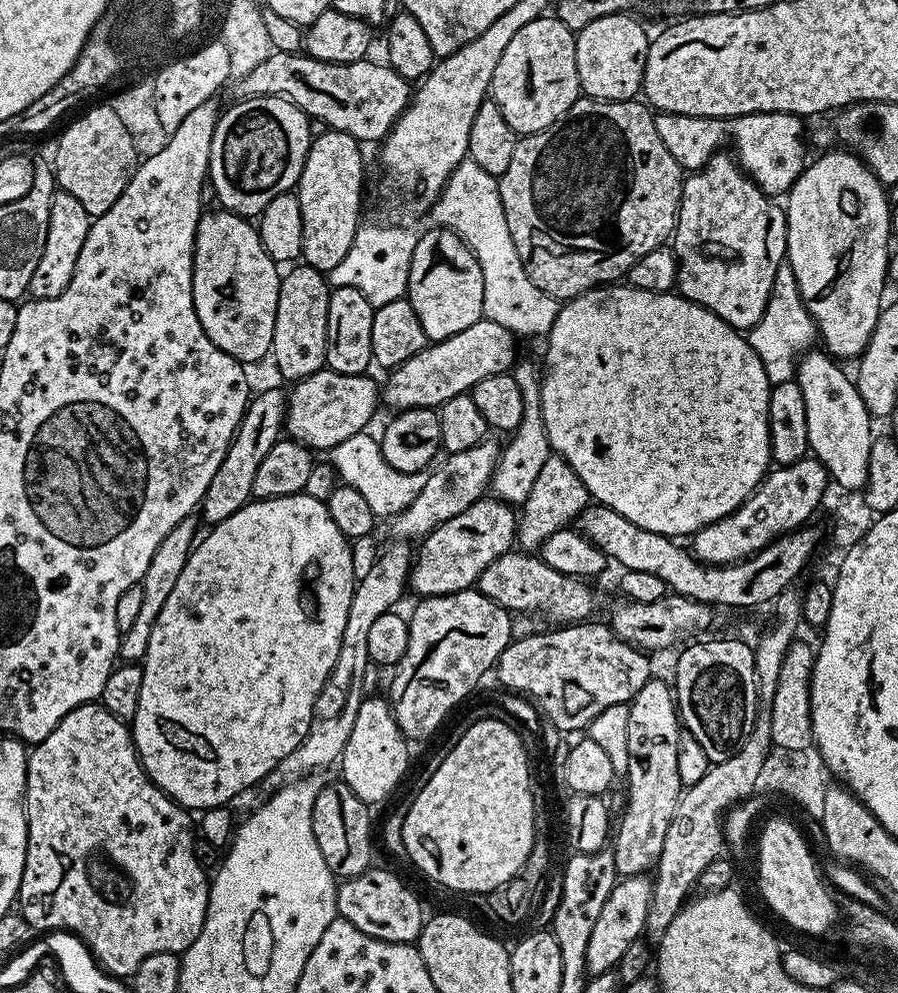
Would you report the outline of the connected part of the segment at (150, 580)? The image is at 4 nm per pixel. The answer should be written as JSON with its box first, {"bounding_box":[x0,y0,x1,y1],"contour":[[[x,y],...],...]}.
{"bounding_box":[118,515,197,661],"contour":[[[195,515],[188,516],[182,522],[178,522],[178,526],[174,526],[174,530],[170,530],[170,534],[162,538],[162,542],[158,542],[158,550],[154,550],[154,558],[150,558],[150,566],[146,566],[146,574],[139,582],[142,586],[142,607],[138,619],[134,621],[134,626],[130,626],[130,630],[122,633],[120,638],[118,656],[121,661],[143,661],[150,642],[150,630],[154,630],[154,622],[158,614],[162,614],[162,606],[166,606],[166,598],[170,598],[170,590],[174,590],[178,577],[182,574],[182,566],[186,566],[188,555],[192,553],[197,543],[196,520]]]}

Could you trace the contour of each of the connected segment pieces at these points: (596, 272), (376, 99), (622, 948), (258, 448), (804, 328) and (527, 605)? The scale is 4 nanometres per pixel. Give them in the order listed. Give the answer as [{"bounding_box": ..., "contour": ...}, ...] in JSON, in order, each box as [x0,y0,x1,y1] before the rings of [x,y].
[{"bounding_box":[498,98,682,302],"contour":[[[581,98],[566,110],[561,120],[554,121],[550,127],[541,132],[529,132],[521,135],[514,146],[514,155],[510,157],[510,166],[506,174],[498,177],[502,210],[506,214],[506,226],[510,226],[510,238],[514,238],[514,250],[518,250],[518,258],[522,258],[522,266],[526,274],[530,274],[530,282],[538,286],[546,295],[558,301],[567,302],[592,288],[607,286],[621,278],[627,277],[629,270],[638,263],[643,255],[649,254],[656,247],[663,245],[676,231],[676,211],[680,209],[680,185],[682,169],[674,154],[666,150],[666,142],[658,138],[656,116],[647,103],[630,100],[594,100]]]},{"bounding_box":[236,51,410,141],"contour":[[[271,51],[264,62],[236,83],[236,96],[280,96],[298,106],[308,117],[321,120],[329,128],[342,130],[356,140],[383,141],[396,119],[408,107],[410,84],[387,63],[375,64],[365,58],[349,64],[331,64],[300,52]]]},{"bounding_box":[584,875,652,977],"contour":[[[647,875],[617,879],[610,898],[606,898],[606,906],[602,906],[598,919],[594,922],[594,930],[590,930],[590,946],[586,946],[586,962],[584,963],[585,973],[589,977],[613,971],[630,944],[645,935],[644,923],[646,914],[650,910],[651,897],[652,880]]]},{"bounding_box":[198,388,288,526],"contour":[[[268,388],[265,392],[258,393],[257,396],[255,393],[249,399],[248,409],[244,412],[236,436],[233,438],[231,446],[226,450],[226,458],[222,458],[222,466],[218,466],[218,474],[214,474],[214,478],[210,478],[210,486],[206,486],[206,494],[200,499],[198,505],[199,515],[202,520],[202,515],[204,515],[204,520],[208,523],[208,526],[215,526],[226,518],[230,518],[230,514],[242,510],[242,506],[246,506],[253,499],[252,483],[254,482],[254,474],[258,470],[258,465],[266,459],[266,454],[270,454],[270,446],[274,446],[277,440],[281,439],[286,428],[287,410],[288,398],[285,389]]]},{"bounding_box":[746,266,817,385],"contour":[[[782,266],[778,274],[774,274],[774,286],[770,290],[766,310],[757,324],[747,329],[746,339],[754,354],[762,358],[762,366],[771,385],[793,379],[797,359],[815,345],[812,343],[817,343],[816,324],[802,302],[791,268]]]},{"bounding_box":[478,550,596,626],"contour":[[[513,550],[502,554],[497,560],[490,562],[490,566],[486,566],[486,570],[482,570],[478,581],[478,591],[486,598],[490,598],[498,606],[508,609],[513,614],[535,614],[534,612],[541,612],[542,615],[556,620],[552,622],[567,626],[587,621],[591,617],[588,615],[596,608],[596,596],[584,584],[587,583],[579,576],[567,576],[550,566],[546,566],[546,562],[541,560],[539,555],[529,554],[523,550]]]}]

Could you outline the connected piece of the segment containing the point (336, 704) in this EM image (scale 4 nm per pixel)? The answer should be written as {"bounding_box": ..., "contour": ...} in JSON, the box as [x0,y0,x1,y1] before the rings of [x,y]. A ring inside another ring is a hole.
{"bounding_box":[262,542,414,790],"contour":[[[392,542],[392,545],[369,566],[364,572],[364,577],[355,581],[352,597],[350,598],[350,610],[346,614],[346,630],[342,630],[342,642],[338,646],[338,658],[334,662],[334,670],[326,678],[319,696],[316,698],[316,709],[312,711],[312,724],[308,727],[306,738],[278,766],[270,775],[262,781],[263,787],[275,790],[284,787],[285,784],[293,784],[296,780],[302,780],[306,776],[319,773],[319,768],[328,768],[339,761],[340,755],[346,750],[346,742],[350,742],[350,733],[354,730],[354,722],[358,719],[358,710],[366,699],[364,683],[368,680],[368,668],[372,664],[369,653],[369,629],[373,623],[387,612],[393,611],[395,605],[404,596],[404,588],[409,587],[412,561],[414,559],[414,548],[408,542]]]}

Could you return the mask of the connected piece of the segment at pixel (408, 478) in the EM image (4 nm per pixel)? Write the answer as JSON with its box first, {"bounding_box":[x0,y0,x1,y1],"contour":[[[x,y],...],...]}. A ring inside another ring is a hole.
{"bounding_box":[330,431,418,514],"contour":[[[367,431],[354,434],[350,438],[346,438],[346,442],[342,442],[338,447],[331,449],[330,456],[336,463],[336,472],[340,475],[339,479],[345,484],[354,486],[354,490],[358,490],[365,496],[366,502],[370,502],[370,510],[374,510],[377,514],[395,513],[404,507],[405,503],[413,500],[418,491],[418,476],[414,472],[396,472],[392,464],[386,462],[386,458],[380,452],[380,445],[375,435],[368,436]]]}

